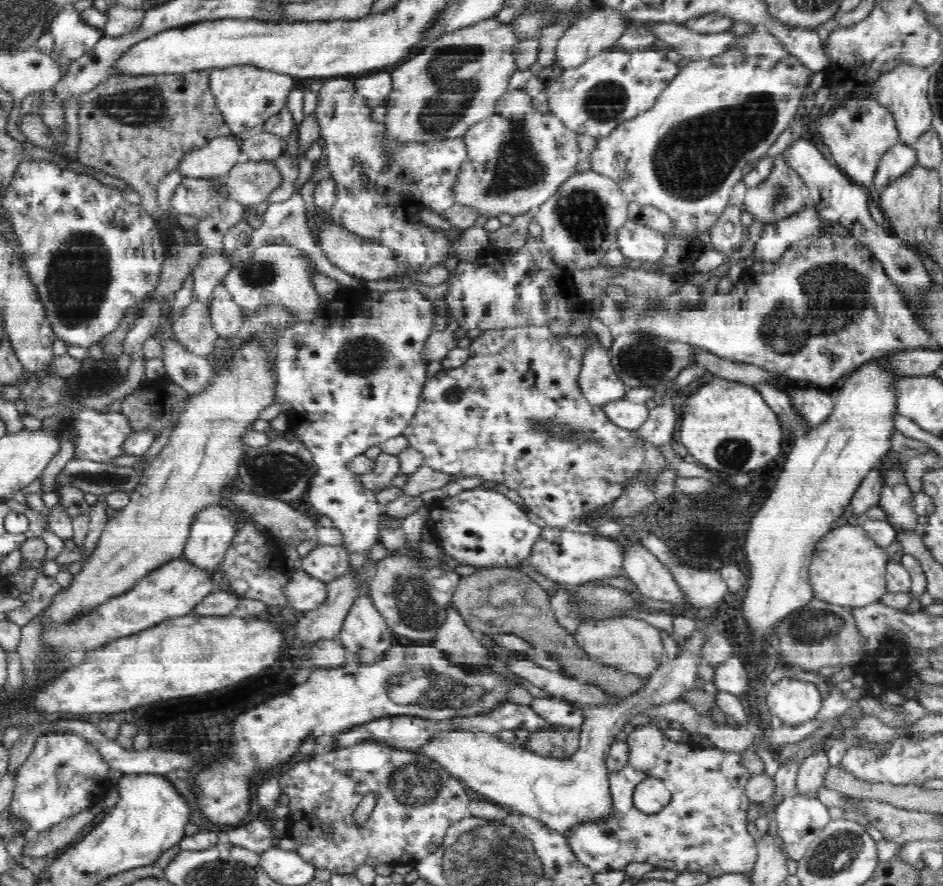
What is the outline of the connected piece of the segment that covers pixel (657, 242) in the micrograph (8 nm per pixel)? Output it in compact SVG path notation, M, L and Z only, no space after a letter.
M628 219L618 232L616 247L633 263L656 264L668 250L668 239L664 233L636 224L633 220Z

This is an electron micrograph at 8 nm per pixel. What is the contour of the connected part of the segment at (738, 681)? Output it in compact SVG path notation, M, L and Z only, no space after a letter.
M737 657L728 658L728 662L722 662L714 668L714 676L711 682L718 691L726 691L736 696L747 692L748 672L744 668L744 662Z

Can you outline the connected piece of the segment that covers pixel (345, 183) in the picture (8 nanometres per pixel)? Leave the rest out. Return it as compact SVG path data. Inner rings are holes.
M334 78L324 82L317 96L315 114L320 123L320 134L325 139L330 177L336 183L336 201L329 211L333 220L367 241L392 247L396 259L400 259L402 265L409 267L409 270L428 272L434 266L444 265L446 258L452 255L450 240L432 226L420 222L418 214L422 210L440 214L453 204L451 186L456 182L460 167L467 158L465 141L440 140L428 144L412 142L406 146L390 142L383 122L372 118L372 108L367 106L366 100L356 91L354 82L348 78Z

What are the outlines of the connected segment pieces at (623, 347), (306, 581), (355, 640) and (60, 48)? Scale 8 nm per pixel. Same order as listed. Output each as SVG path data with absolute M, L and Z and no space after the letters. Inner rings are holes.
M634 330L618 335L608 350L611 365L617 377L630 388L654 388L662 380L674 379L686 366L695 364L693 352L696 346L676 340L658 340L649 332Z
M297 570L289 578L284 588L284 595L286 595L287 606L294 610L309 612L320 608L329 599L329 588L322 580Z
M366 594L354 600L338 636L345 649L365 664L373 664L387 657L386 650L392 646L393 638L387 622L370 598Z
M73 7L62 8L53 18L50 33L54 36L53 52L73 58L80 52L91 50L103 38L104 31L90 27Z

